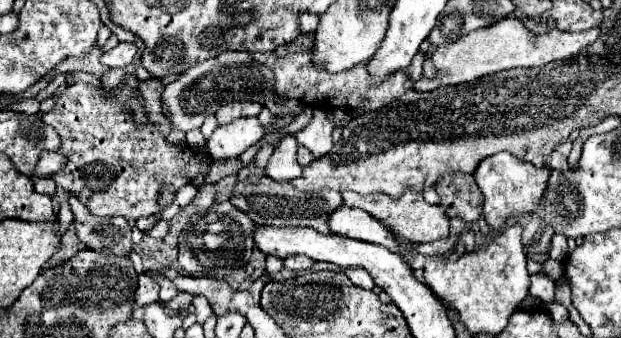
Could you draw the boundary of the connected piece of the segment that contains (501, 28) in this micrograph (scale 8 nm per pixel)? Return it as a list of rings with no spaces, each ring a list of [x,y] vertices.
[[[504,17],[500,23],[494,23],[492,27],[484,27],[478,31],[470,31],[470,35],[464,35],[456,39],[454,43],[446,43],[438,47],[430,61],[436,67],[436,77],[426,77],[422,75],[416,83],[416,91],[434,91],[436,87],[442,85],[460,85],[474,81],[478,77],[514,69],[514,67],[544,67],[550,61],[562,61],[572,55],[578,55],[584,47],[594,43],[600,37],[600,27],[580,31],[580,33],[562,33],[550,27],[548,33],[532,37],[530,31],[518,21],[516,17]]]

